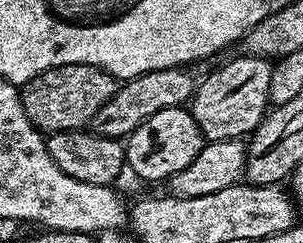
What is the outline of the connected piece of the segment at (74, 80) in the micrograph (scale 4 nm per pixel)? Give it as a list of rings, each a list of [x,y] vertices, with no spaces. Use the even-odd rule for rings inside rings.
[[[74,63],[73,65],[50,67],[46,71],[34,75],[34,79],[30,79],[22,86],[22,100],[26,115],[35,129],[39,129],[45,135],[68,133],[71,129],[84,129],[91,126],[94,115],[98,115],[99,109],[116,94],[117,88],[117,78],[111,77],[106,70],[86,63]]]

